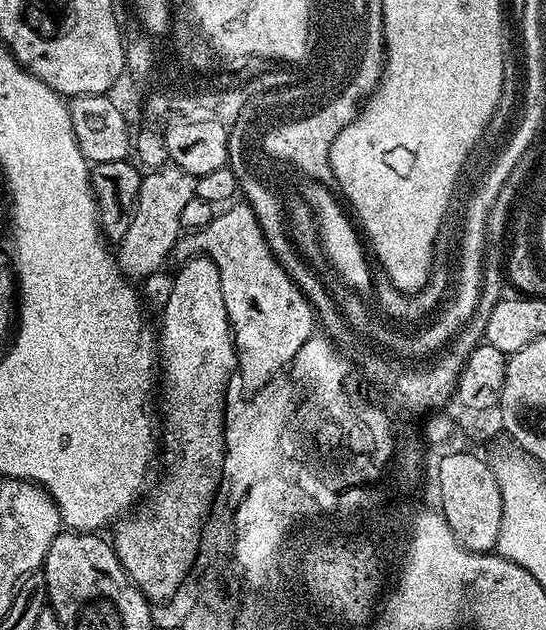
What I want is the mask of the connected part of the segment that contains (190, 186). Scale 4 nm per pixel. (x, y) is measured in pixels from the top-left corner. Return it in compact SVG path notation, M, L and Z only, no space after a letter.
M168 163L162 166L161 169L155 169L146 172L141 179L141 187L139 195L137 196L137 208L133 210L129 218L129 226L125 232L124 239L119 242L117 255L115 261L123 270L124 276L129 279L137 277L137 279L144 279L157 270L160 270L165 264L165 260L170 260L171 254L175 246L177 246L178 237L182 236L183 230L181 228L181 216L183 215L183 206L186 203L191 203L194 197L195 179L187 171L183 171L175 164Z

